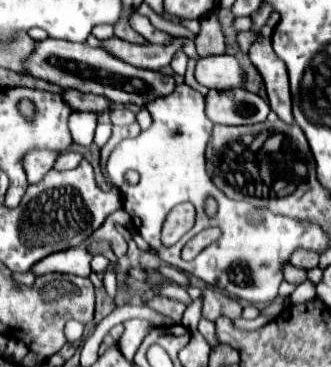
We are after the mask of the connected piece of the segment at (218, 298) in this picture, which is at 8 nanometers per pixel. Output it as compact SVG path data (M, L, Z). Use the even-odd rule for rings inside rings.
M204 290L204 308L202 308L202 316L208 320L216 320L220 316L226 316L230 320L240 318L242 316L242 306L238 300L226 296L220 290Z

